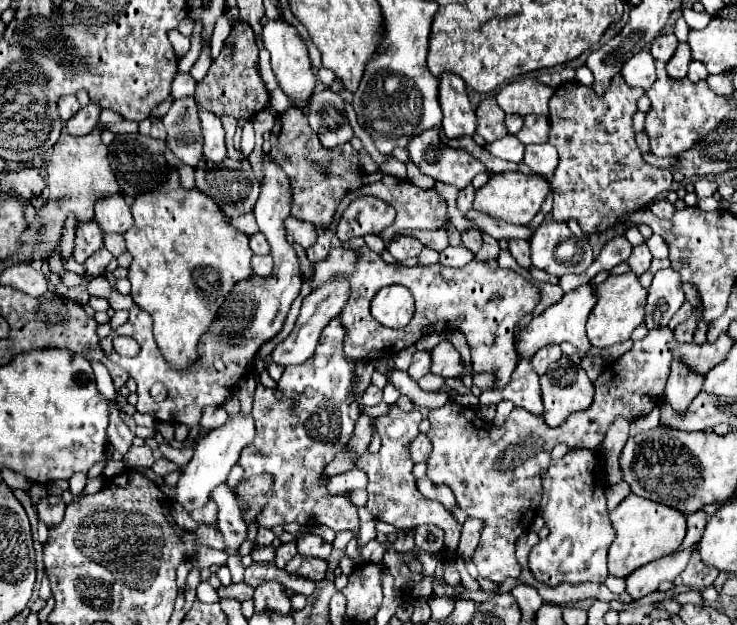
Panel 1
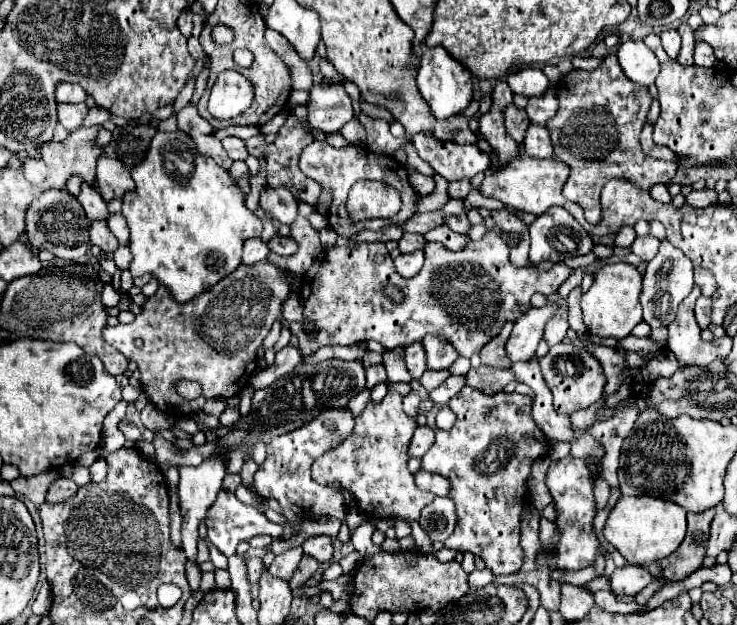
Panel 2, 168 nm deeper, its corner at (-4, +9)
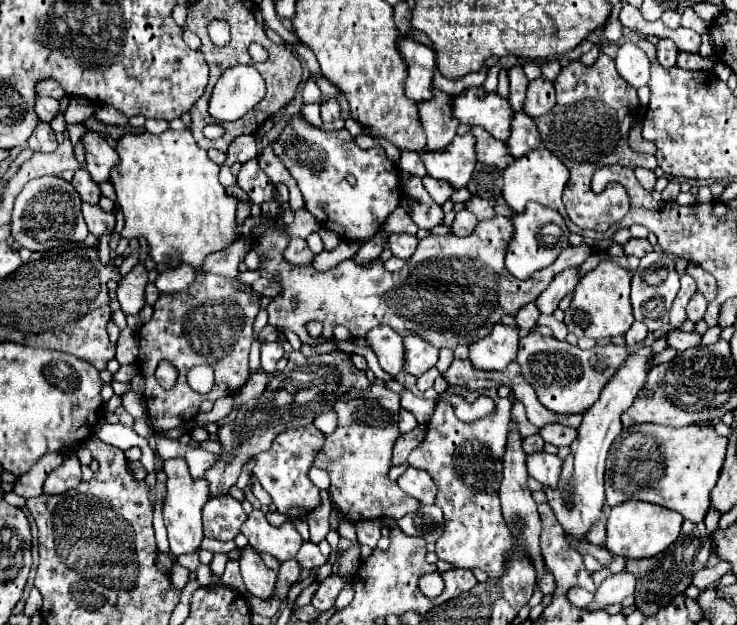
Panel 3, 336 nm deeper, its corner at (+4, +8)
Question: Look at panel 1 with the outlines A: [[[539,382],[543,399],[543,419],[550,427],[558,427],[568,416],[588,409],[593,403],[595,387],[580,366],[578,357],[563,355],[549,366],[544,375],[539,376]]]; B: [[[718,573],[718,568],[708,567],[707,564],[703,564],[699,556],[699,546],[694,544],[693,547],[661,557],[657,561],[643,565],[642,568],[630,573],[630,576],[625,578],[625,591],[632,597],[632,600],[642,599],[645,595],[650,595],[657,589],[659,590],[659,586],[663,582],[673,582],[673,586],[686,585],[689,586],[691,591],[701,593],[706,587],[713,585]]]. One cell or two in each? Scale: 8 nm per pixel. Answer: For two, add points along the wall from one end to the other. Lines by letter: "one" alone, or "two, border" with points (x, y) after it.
A: one
B: two, border (693, 547), (685, 567), (673, 581)

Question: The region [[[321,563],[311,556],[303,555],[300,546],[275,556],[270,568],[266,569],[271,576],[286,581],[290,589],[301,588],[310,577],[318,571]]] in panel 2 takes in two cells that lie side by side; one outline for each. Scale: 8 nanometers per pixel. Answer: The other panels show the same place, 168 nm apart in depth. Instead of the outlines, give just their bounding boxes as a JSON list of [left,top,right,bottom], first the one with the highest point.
[[266,546,303,583],[290,555,321,590]]

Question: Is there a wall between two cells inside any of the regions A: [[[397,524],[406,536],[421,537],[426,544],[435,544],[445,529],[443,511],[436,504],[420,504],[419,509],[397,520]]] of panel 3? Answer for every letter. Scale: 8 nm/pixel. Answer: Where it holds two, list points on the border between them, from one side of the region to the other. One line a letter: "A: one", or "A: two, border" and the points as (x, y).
A: one

